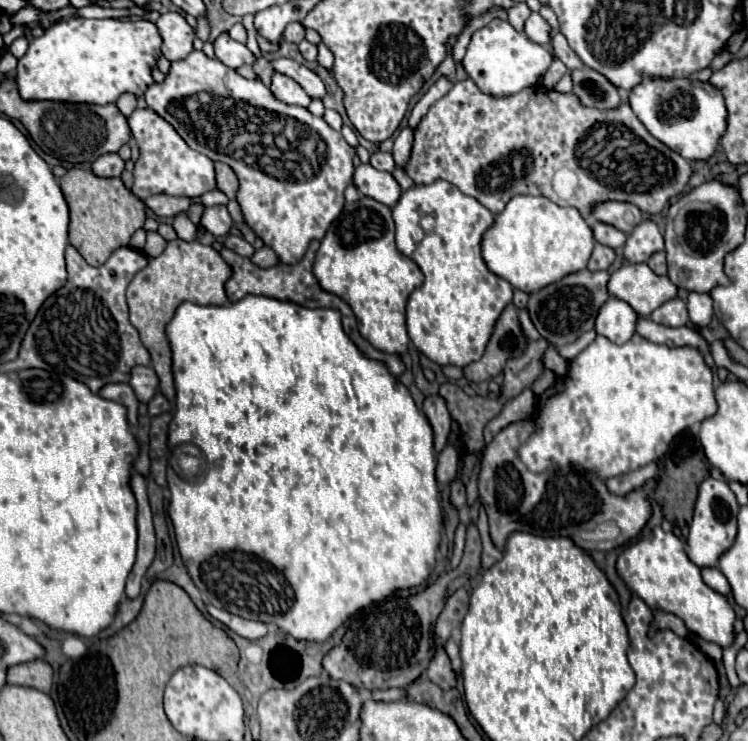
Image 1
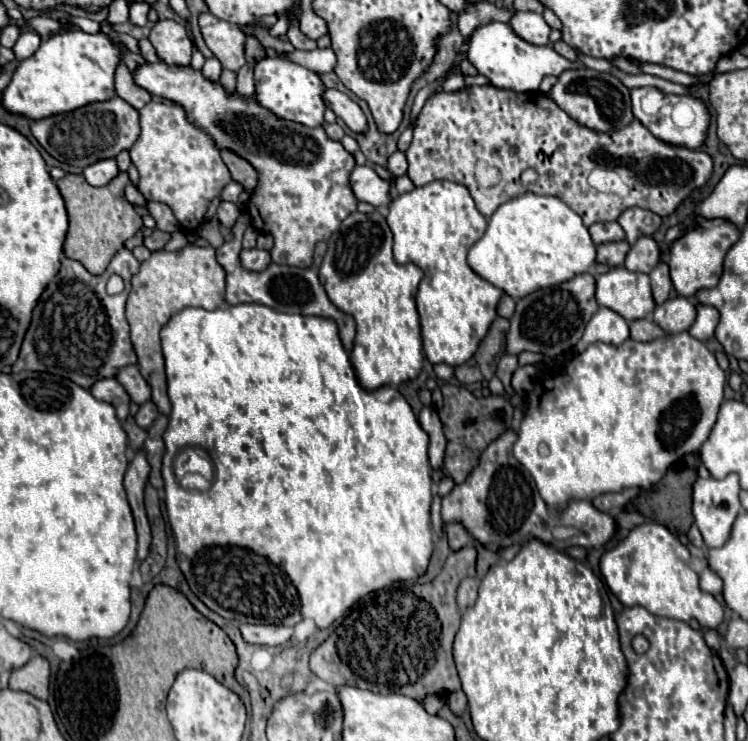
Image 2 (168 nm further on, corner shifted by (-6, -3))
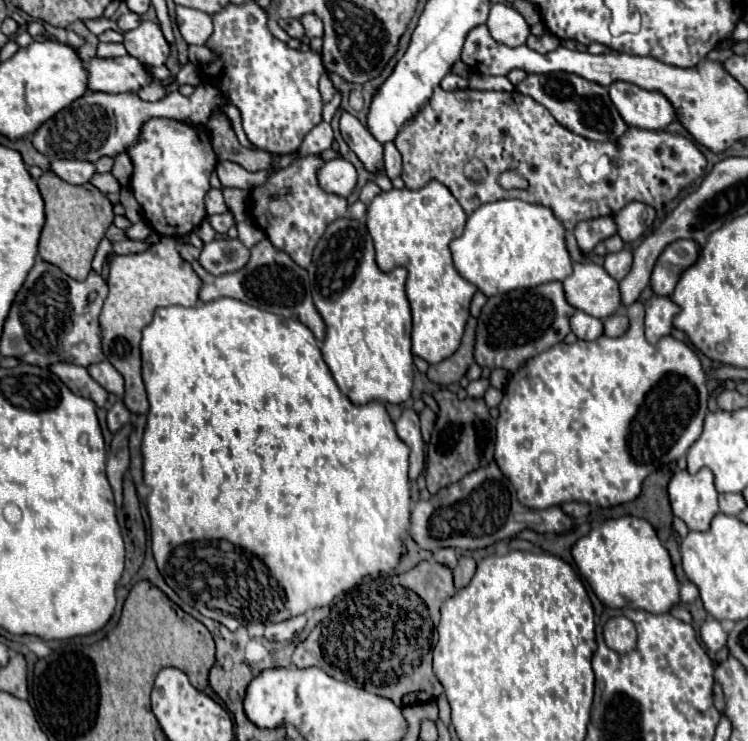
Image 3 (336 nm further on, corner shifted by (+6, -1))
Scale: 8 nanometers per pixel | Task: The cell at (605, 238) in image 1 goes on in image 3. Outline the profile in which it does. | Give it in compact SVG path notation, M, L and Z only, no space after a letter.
M596 217L596 219L588 219L588 221L580 221L574 229L574 237L578 241L580 251L590 257L590 253L594 251L594 247L612 237L616 233L616 223L612 217Z

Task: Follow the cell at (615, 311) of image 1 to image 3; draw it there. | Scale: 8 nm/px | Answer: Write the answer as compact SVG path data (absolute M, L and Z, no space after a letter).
M576 311L570 317L570 329L578 339L586 339L586 341L594 341L602 335L602 321L596 317L590 317L582 311Z

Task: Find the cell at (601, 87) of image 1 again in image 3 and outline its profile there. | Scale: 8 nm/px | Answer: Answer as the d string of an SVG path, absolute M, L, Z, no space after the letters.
M550 73L550 75L528 75L526 81L520 83L520 93L530 95L540 105L544 105L554 119L564 125L566 129L574 131L576 135L582 135L592 141L614 141L622 137L628 129L622 117L618 117L618 111L614 103L608 97L608 89L600 87L598 83L592 83L580 75L568 75L568 73Z

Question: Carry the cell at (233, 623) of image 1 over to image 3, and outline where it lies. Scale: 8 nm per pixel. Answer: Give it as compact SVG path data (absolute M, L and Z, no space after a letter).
M298 615L298 617L292 617L292 619L280 621L280 623L270 623L266 627L264 637L268 641L288 641L296 633L300 633L304 629L304 625L306 625L306 615Z

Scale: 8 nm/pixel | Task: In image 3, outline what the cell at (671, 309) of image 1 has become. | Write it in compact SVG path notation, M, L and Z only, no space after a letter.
M652 295L644 303L644 309L646 309L646 317L644 317L646 339L650 343L656 343L656 339L670 335L670 331L672 331L672 319L678 313L676 303L672 303L670 297Z

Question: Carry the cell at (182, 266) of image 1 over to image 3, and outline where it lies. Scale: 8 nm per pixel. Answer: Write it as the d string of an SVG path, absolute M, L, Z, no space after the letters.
M164 237L144 253L122 255L110 261L108 275L108 297L100 313L102 329L102 353L108 363L124 377L124 405L132 413L148 413L148 397L140 373L140 335L142 329L152 321L156 307L182 305L192 307L198 303L200 279L192 271L190 263L178 253L174 239Z

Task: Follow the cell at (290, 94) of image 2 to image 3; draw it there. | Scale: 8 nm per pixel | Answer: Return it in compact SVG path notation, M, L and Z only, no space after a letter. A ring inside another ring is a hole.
M246 1L240 5L226 5L222 11L212 15L214 23L214 33L210 39L204 43L216 59L200 67L200 77L202 81L210 81L226 99L238 107L240 119L242 119L242 129L248 137L248 141L264 151L270 151L276 155L282 153L292 153L300 147L302 139L310 133L312 127L316 127L322 121L322 99L318 91L318 79L326 73L322 65L320 53L314 53L310 49L290 49L284 41L276 39L268 31L268 13L256 3L256 1ZM254 15L256 23L248 23L248 17Z

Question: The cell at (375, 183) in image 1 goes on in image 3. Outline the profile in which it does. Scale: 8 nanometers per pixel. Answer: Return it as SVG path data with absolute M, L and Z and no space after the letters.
M342 157L326 161L316 173L320 189L340 197L348 197L356 187L356 169Z

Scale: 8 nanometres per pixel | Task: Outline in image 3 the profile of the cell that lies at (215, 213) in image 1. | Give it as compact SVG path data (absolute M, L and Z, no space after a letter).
M210 189L206 193L206 211L208 215L214 215L214 213L226 213L228 207L224 203L224 197L222 197L222 191L220 189Z

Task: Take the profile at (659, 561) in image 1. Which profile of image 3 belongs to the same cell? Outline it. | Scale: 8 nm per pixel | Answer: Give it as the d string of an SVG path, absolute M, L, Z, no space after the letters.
M626 515L604 521L574 543L572 557L600 603L610 609L640 607L644 611L670 611L680 601L670 555L646 519Z

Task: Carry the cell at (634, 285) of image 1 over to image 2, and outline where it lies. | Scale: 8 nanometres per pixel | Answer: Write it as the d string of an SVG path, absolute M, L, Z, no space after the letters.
M614 267L596 277L596 301L620 313L626 321L650 317L656 301L646 273L632 273L626 267Z

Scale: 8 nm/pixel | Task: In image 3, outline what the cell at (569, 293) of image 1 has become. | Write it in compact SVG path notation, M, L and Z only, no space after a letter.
M558 281L488 297L478 315L474 361L480 367L516 373L526 359L536 357L548 347L564 341L564 337L570 333L568 321L572 313L574 307L564 299L564 291Z

